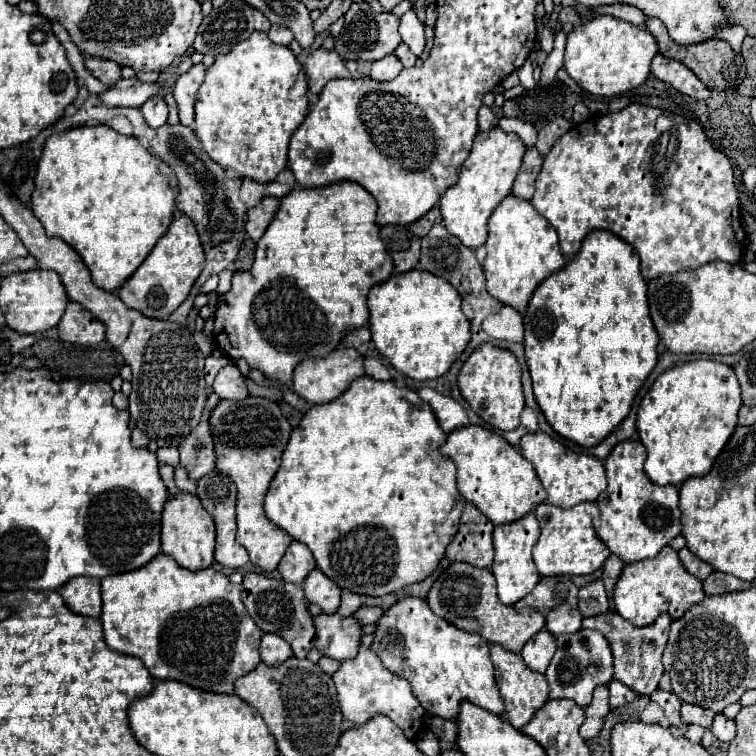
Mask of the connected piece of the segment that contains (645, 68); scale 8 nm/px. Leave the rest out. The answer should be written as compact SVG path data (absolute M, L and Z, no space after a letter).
M601 15L581 23L569 33L565 47L565 69L583 91L597 97L613 97L643 85L649 77L649 65L655 55L657 41L649 31L621 19Z

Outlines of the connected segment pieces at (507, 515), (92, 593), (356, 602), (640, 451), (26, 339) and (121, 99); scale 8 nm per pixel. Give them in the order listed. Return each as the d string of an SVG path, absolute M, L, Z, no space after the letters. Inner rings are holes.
M469 425L449 433L441 453L449 455L457 465L461 495L479 507L495 525L513 523L545 501L545 491L533 471L533 465L519 453L517 447L509 445L501 435L485 427Z
M73 577L59 589L67 607L77 615L101 617L101 581L93 577Z
M343 593L343 599L341 599L341 607L337 613L341 615L353 615L359 607L363 605L363 599L355 593Z
M623 441L605 459L609 479L607 491L597 499L601 517L597 521L597 535L623 563L653 559L659 551L681 533L681 509L677 487L661 487L649 481L643 469L645 447L641 441Z
M7 329L7 331L5 331L5 335L7 335L7 341L11 343L11 347L13 347L13 351L15 351L15 353L19 353L21 349L31 347L31 345L35 343L35 335L21 335L21 333L11 331L11 329Z
M121 79L109 91L101 93L107 107L141 107L161 91L161 83L143 83L139 79Z

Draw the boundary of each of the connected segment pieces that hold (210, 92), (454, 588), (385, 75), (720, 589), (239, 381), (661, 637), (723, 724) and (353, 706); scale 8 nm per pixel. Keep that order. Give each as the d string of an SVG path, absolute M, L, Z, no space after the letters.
M255 31L247 41L239 43L229 55L219 55L213 67L207 69L205 81L195 103L195 133L205 147L205 153L225 169L233 169L239 177L257 183L271 183L287 169L287 147L293 131L301 125L309 111L307 77L289 47L269 41L265 33Z
M453 563L431 587L427 603L431 611L455 627L479 633L487 643L497 643L511 653L519 653L523 645L541 629L545 629L545 615L537 609L513 609L499 601L495 591L495 577L491 571L477 569L469 563Z
M387 55L387 57L373 63L369 77L375 81L391 81L401 73L401 69L403 69L401 61L395 55Z
M713 571L713 575L709 575L709 579L705 579L703 587L705 587L705 593L707 593L707 595L723 595L723 593L747 589L747 587L751 587L751 585L749 585L747 581L741 581L739 577Z
M227 365L223 367L215 381L213 381L213 391L221 397L221 399L233 399L233 401L241 401L245 397L249 397L249 389L245 385L245 379L241 375L241 371L237 369L237 365Z
M615 611L583 619L583 627L597 629L607 637L607 641L613 649L613 659L615 659L615 679L621 681L623 685L627 685L629 689L637 691L637 695L647 695L657 689L657 683L663 675L661 655L667 645L669 623L671 623L669 615L661 615L661 619L657 619L657 623L653 623L649 627L633 627L633 625L629 625L629 621L621 619Z
M717 713L717 719L713 721L711 731L713 731L713 735L715 735L719 741L727 741L727 743L729 743L729 739L733 739L735 733L737 733L735 721L727 719L723 713Z
M367 625L365 641L361 645L359 655L355 659L343 661L339 671L333 675L333 681L335 681L335 687L337 687L337 699L341 703L341 713L345 715L345 719L353 721L355 725L365 725L375 715L385 715L397 727L401 727L409 739L415 739L415 737L419 737L421 719L425 717L425 709L421 707L421 703L413 695L411 683L407 679L399 677L399 675L393 675L381 663L381 659L369 649L367 637L371 639L371 631L373 631L373 627Z

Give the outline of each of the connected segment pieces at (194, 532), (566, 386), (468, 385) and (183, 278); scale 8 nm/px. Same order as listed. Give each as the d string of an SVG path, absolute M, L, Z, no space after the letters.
M179 493L169 499L163 509L163 525L161 525L161 547L165 555L171 555L181 567L191 571L207 569L215 563L215 521L203 509L201 501L195 495Z
M611 231L589 233L575 259L535 289L523 319L525 357L533 379L533 393L545 419L561 437L581 447L599 445L629 415L637 391L659 357L659 335L649 317L647 283L639 271L637 251Z
M491 343L475 349L459 371L459 391L471 409L491 427L501 431L513 431L519 427L519 415L525 407L521 389L521 365L509 349L501 349Z
M177 215L169 227L169 231L157 241L153 251L141 263L139 271L117 291L121 301L135 311L141 311L151 319L167 319L191 293L193 283L201 275L205 265L203 247L197 235L193 221L187 215Z

